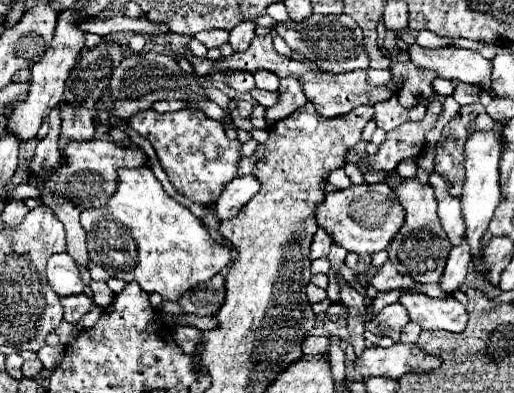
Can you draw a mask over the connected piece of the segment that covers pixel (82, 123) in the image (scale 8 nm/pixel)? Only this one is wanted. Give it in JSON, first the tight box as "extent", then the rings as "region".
{"extent":[59,37,125,147],"region":[[[103,37],[103,41],[95,47],[91,47],[81,59],[79,63],[73,67],[73,71],[69,73],[69,83],[67,83],[67,93],[63,95],[59,109],[61,109],[61,119],[63,119],[63,127],[61,127],[61,143],[59,147],[65,147],[65,143],[69,141],[89,141],[95,135],[95,125],[93,125],[93,105],[101,99],[105,87],[109,85],[111,73],[113,69],[123,61],[125,57],[125,47],[119,41],[113,41],[109,37]]]}

